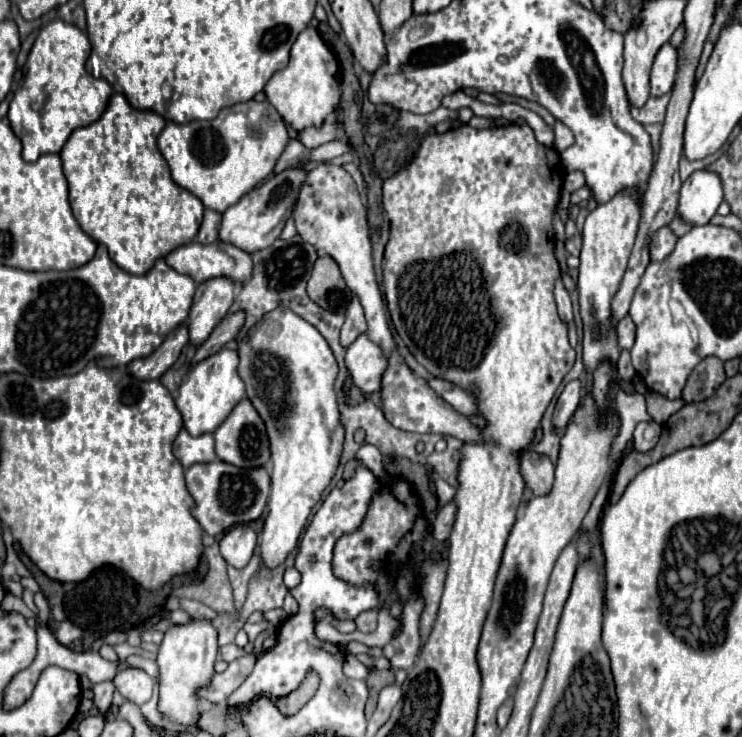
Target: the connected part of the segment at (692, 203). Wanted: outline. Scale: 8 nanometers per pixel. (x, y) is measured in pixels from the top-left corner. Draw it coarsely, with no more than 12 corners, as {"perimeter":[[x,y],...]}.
{"perimeter":[[719,182],[681,188],[677,214],[689,224],[715,216],[723,190]]}

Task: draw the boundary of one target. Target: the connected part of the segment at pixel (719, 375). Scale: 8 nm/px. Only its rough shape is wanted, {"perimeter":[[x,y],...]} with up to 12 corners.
{"perimeter":[[703,358],[691,372],[683,400],[701,402],[725,380],[723,362]]}

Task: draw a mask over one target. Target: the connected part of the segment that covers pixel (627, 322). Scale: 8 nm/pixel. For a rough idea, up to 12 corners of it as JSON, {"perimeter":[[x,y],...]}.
{"perimeter":[[625,316],[617,326],[619,348],[629,350],[635,342],[635,324]]}

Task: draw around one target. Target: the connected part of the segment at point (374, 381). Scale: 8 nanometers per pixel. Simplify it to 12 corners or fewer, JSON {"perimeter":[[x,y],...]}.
{"perimeter":[[361,334],[345,356],[349,376],[375,392],[387,370],[387,354]]}

